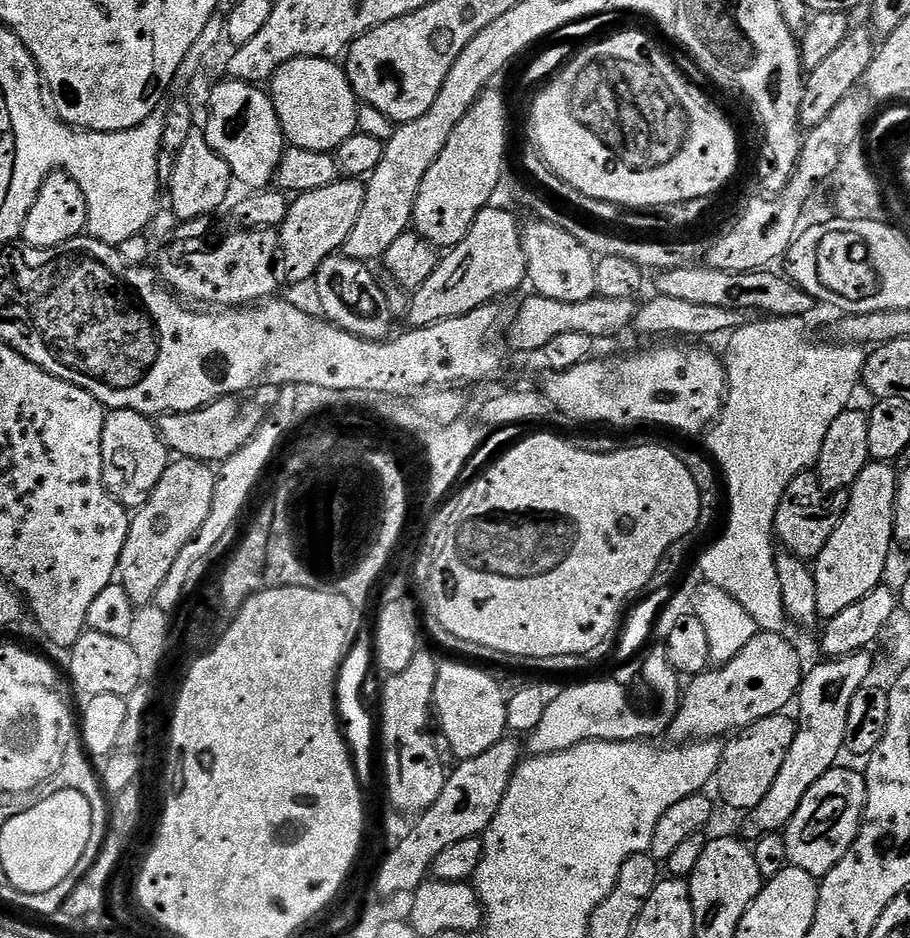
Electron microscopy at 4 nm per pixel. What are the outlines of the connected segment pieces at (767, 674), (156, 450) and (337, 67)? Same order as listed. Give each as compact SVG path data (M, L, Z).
M757 631L756 636L730 658L730 662L691 677L687 681L684 700L679 701L680 709L670 726L676 739L673 741L682 745L689 741L724 738L741 728L749 728L762 718L783 713L787 709L784 707L797 699L802 679L800 656L786 637L778 632Z
M113 408L105 415L102 426L102 474L109 494L121 506L129 510L141 508L150 498L154 486L158 486L162 474L166 474L169 463L168 447L164 445L159 427L149 417L144 416L138 410L122 410L121 408Z
M309 56L286 62L271 78L270 95L285 141L293 148L335 153L336 148L342 146L342 142L346 142L346 138L350 138L358 130L358 97L352 89L352 83L348 81L348 73L339 63Z

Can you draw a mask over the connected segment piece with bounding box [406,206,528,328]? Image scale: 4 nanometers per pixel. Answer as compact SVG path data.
M483 208L474 218L466 238L443 253L434 274L411 293L407 323L413 328L425 328L440 320L469 316L483 304L499 301L508 296L528 279L528 263L524 253L524 240L520 237L521 221L504 208Z

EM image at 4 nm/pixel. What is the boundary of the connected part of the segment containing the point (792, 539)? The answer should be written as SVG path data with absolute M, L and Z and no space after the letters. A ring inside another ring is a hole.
M815 471L799 472L786 486L786 494L782 494L782 502L776 511L774 536L782 543L783 551L793 552L799 560L805 562L815 561L818 554L830 542L830 534L838 526L838 522L844 517L844 507L848 505L848 497L844 494L829 494L822 490L820 479Z

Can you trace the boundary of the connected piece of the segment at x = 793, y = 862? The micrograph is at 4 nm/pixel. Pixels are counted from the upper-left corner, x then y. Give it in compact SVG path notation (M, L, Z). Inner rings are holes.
M837 766L822 774L822 778L818 778L818 782L806 790L806 798L798 802L794 818L790 818L787 828L783 829L789 865L798 870L806 870L806 874L817 878L834 870L836 863L848 853L860 833L864 803L867 801L868 791L863 771L855 772L852 768Z

